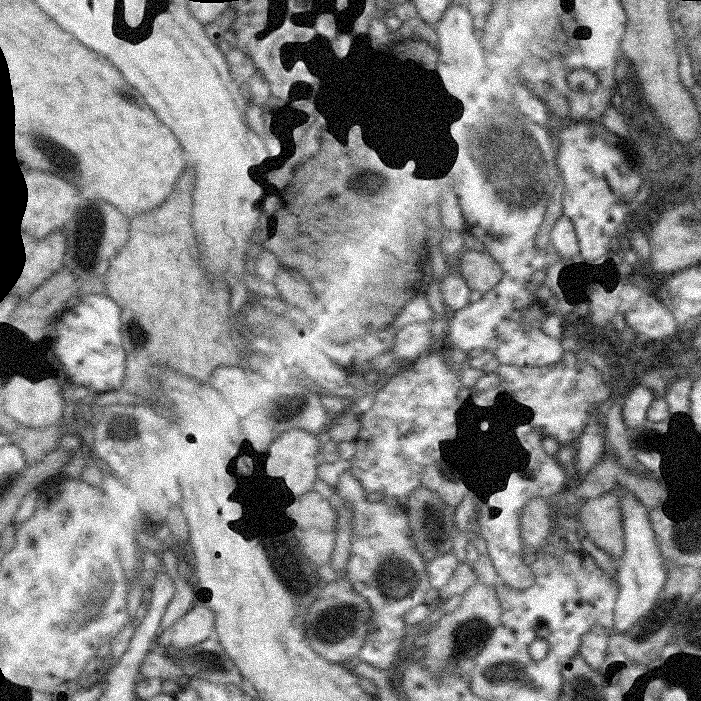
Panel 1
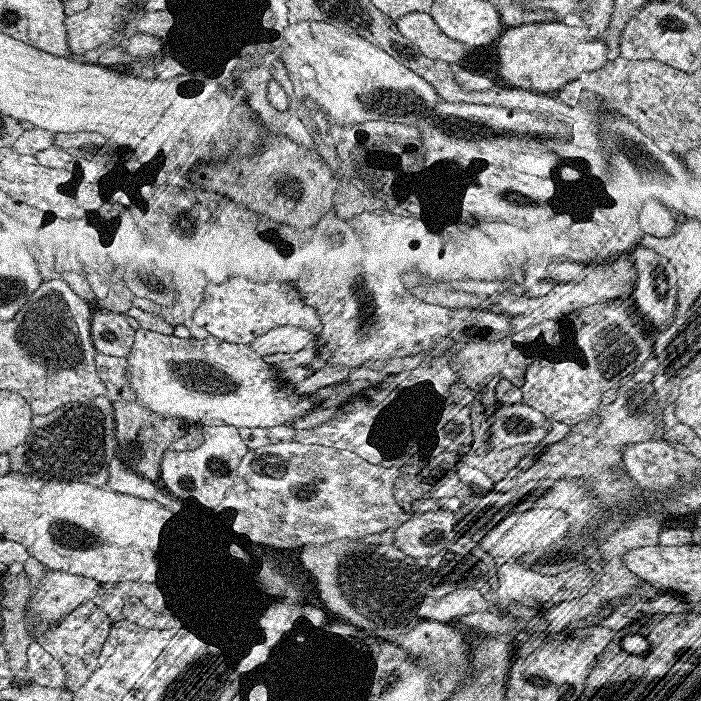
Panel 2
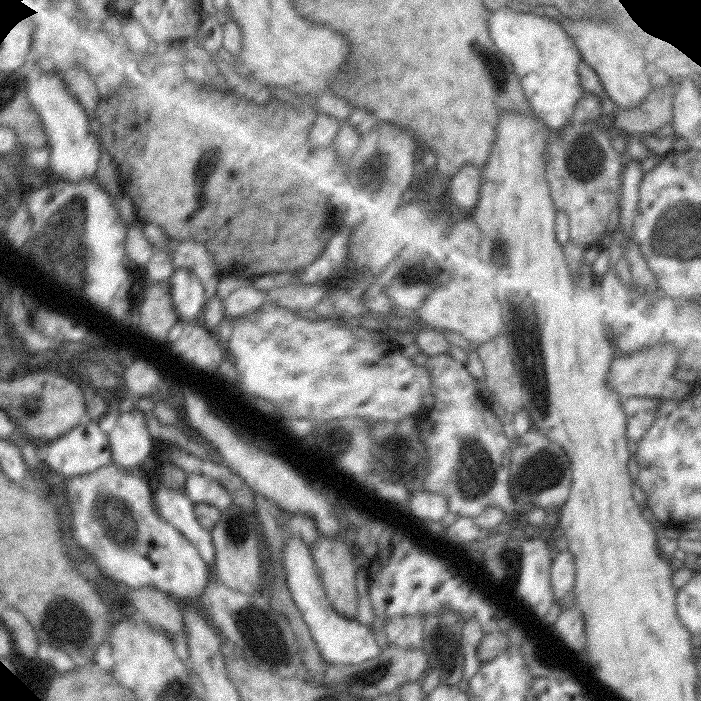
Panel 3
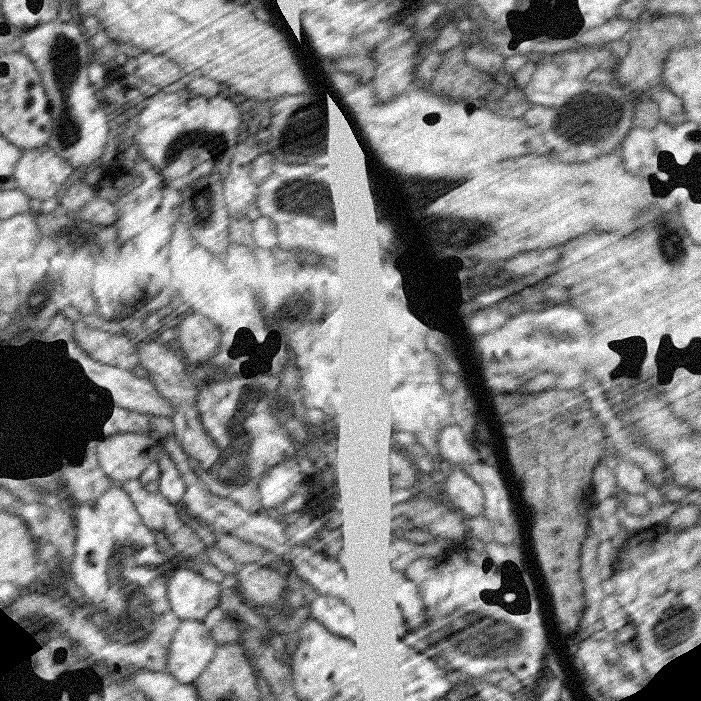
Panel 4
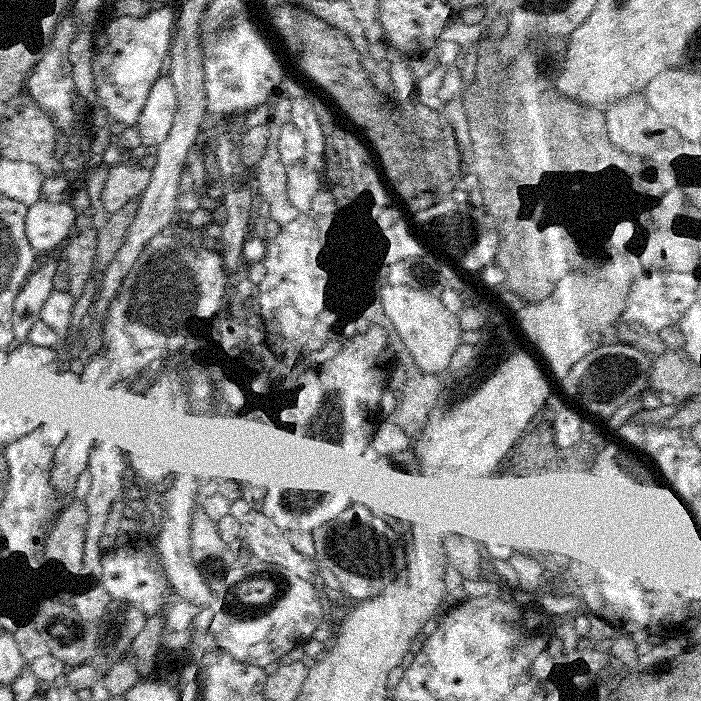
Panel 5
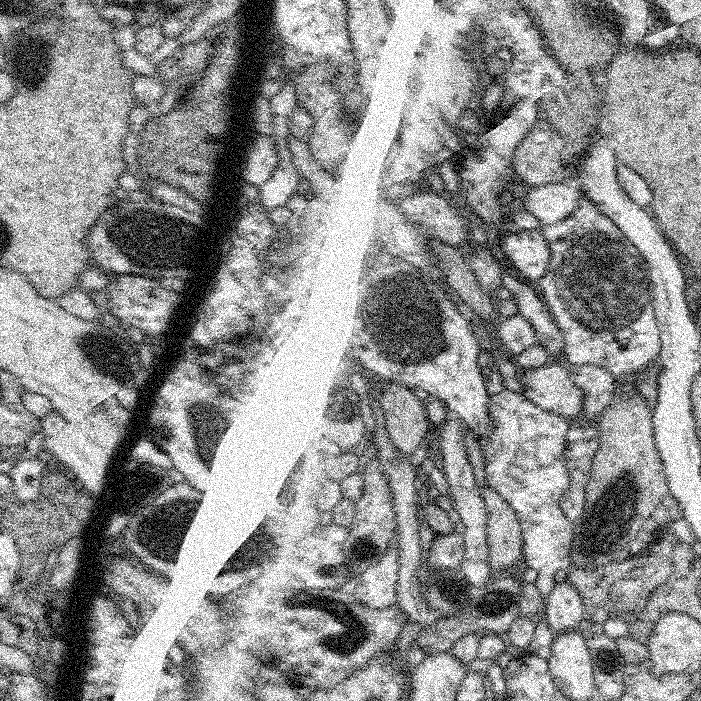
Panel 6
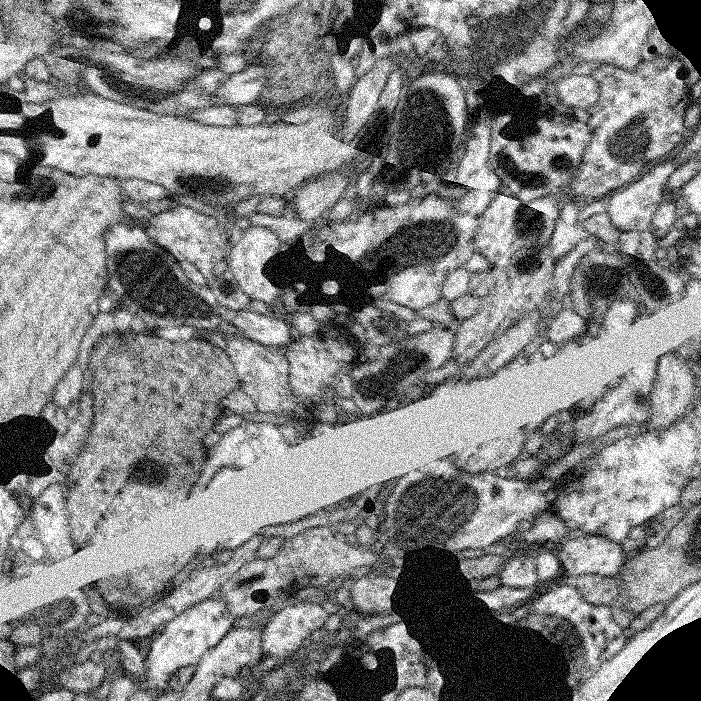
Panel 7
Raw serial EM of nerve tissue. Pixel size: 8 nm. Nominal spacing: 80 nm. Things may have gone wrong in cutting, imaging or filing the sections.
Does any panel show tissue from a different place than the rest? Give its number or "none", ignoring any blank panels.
2

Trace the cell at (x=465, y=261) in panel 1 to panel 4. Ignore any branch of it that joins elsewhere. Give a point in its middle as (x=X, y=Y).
(x=428, y=515)

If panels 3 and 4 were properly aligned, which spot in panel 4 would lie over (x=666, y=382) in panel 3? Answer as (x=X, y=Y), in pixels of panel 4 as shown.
(x=398, y=24)

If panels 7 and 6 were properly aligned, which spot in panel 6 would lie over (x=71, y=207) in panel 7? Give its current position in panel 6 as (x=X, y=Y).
(x=31, y=229)

